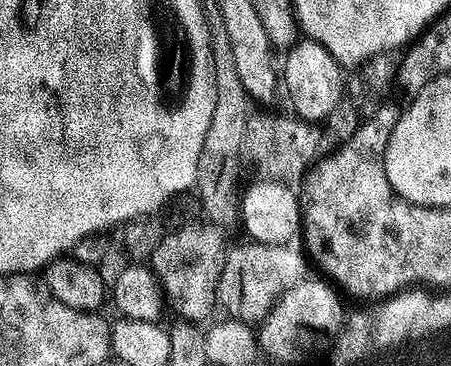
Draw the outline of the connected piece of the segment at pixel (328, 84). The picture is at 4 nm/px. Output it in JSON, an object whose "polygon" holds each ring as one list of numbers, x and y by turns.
{"polygon":[[306,37,300,38,295,46,286,52,287,60,281,63,281,87,287,91,287,99,291,102,290,109,298,118,307,120,310,124,318,124,319,119,327,119,339,107,339,102,343,99,343,87,345,91,345,79,343,83,344,68,320,43,314,43]]}

